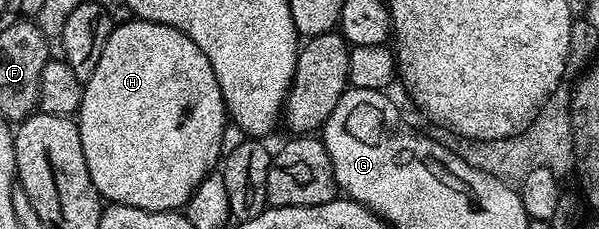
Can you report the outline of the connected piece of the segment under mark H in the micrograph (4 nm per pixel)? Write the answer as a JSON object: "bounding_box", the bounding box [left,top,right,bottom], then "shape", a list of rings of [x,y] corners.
{"bounding_box":[77,18,229,212],"shape":[[[138,18],[112,27],[97,70],[83,85],[77,123],[85,166],[100,197],[150,212],[174,212],[186,205],[203,179],[216,171],[225,152],[223,135],[229,129],[223,91],[209,58],[181,30]]]}

